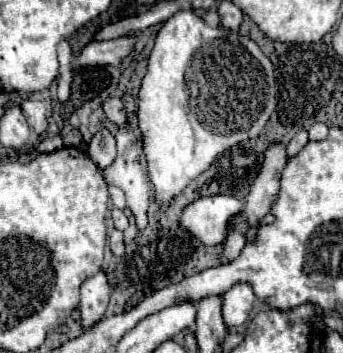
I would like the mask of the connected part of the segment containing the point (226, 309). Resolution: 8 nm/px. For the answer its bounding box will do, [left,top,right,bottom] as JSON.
[221,284,255,328]

